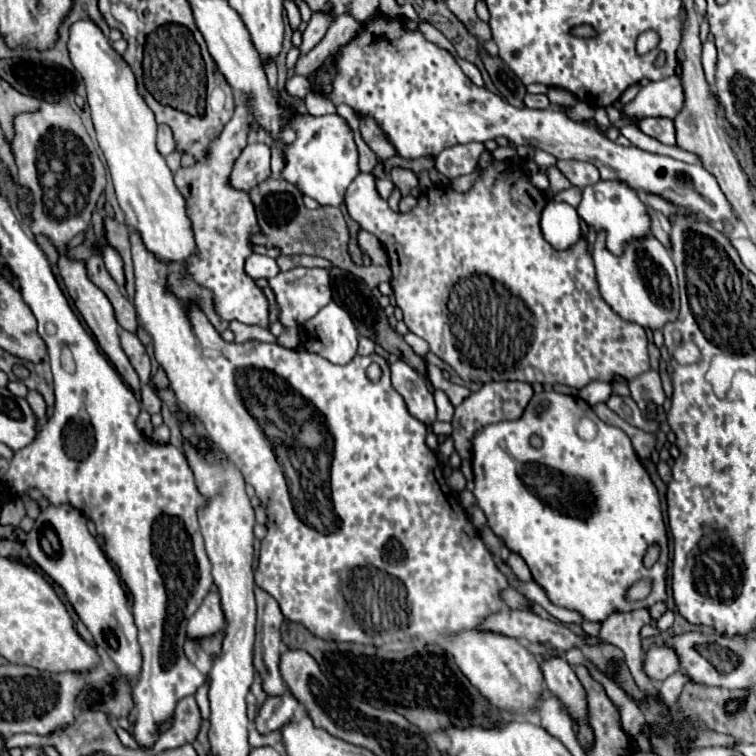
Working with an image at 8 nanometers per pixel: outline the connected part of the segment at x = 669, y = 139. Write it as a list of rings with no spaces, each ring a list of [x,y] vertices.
[[[640,118],[638,120],[638,128],[660,140],[662,144],[668,144],[668,146],[676,146],[676,136],[674,136],[674,122],[668,120],[668,118]]]

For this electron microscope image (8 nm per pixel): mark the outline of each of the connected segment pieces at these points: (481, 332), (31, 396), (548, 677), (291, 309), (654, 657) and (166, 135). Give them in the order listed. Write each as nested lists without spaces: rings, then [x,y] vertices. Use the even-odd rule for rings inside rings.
[[[486,152],[482,160],[484,172],[480,176],[480,180],[474,182],[474,190],[466,192],[466,194],[458,194],[454,190],[426,190],[420,194],[418,198],[418,206],[408,212],[408,214],[396,214],[392,212],[392,208],[388,206],[388,202],[378,194],[376,190],[376,178],[372,174],[360,172],[354,182],[348,186],[346,190],[346,210],[350,214],[350,218],[354,222],[358,222],[362,226],[362,230],[372,232],[380,244],[384,246],[384,250],[388,252],[390,258],[390,270],[392,270],[392,288],[394,288],[394,296],[396,296],[396,304],[402,308],[404,312],[404,322],[408,326],[410,332],[418,334],[420,338],[424,338],[430,346],[430,350],[442,358],[446,364],[450,364],[454,368],[454,372],[464,380],[464,382],[500,382],[500,380],[520,380],[520,382],[528,382],[528,384],[564,384],[564,386],[572,386],[572,388],[584,388],[588,382],[592,380],[604,380],[604,382],[612,382],[614,374],[624,376],[626,380],[634,380],[636,376],[644,374],[650,370],[650,360],[648,360],[648,338],[642,326],[638,326],[636,322],[628,322],[624,318],[620,318],[600,296],[598,290],[598,282],[596,282],[596,274],[594,274],[594,262],[592,262],[592,254],[588,252],[588,240],[586,236],[582,236],[576,244],[572,244],[566,250],[556,250],[552,248],[540,230],[540,214],[544,210],[544,194],[532,186],[532,182],[528,180],[528,174],[522,170],[520,164],[516,162],[494,162],[488,164],[490,154]],[[450,292],[454,294],[454,306],[452,306],[452,314],[454,314],[454,342],[452,342],[452,328],[450,328],[450,310],[448,310],[448,302],[450,302]]]
[[[30,390],[30,392],[28,392],[28,402],[30,402],[30,406],[32,406],[32,410],[34,410],[34,414],[36,414],[38,418],[46,416],[46,402],[44,402],[44,398],[42,398],[40,392]]]
[[[552,656],[544,658],[540,668],[548,690],[558,696],[568,708],[568,714],[580,722],[580,744],[592,744],[592,732],[588,726],[584,726],[584,688],[580,686],[580,680],[576,678],[570,664],[562,656]]]
[[[292,268],[288,272],[280,272],[278,276],[270,278],[270,288],[276,294],[278,306],[280,306],[280,322],[286,328],[298,328],[304,322],[308,322],[312,316],[318,314],[320,308],[324,308],[332,300],[332,288],[330,288],[330,270],[326,268]]]
[[[652,646],[644,654],[644,670],[650,680],[662,682],[680,670],[680,656],[670,646]]]
[[[160,124],[160,126],[158,126],[158,152],[160,152],[162,156],[166,156],[166,154],[170,154],[174,148],[176,148],[176,142],[174,142],[174,138],[172,138],[172,130],[170,130],[166,124]]]

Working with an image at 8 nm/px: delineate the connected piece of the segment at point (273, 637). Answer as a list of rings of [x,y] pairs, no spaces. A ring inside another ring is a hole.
[[[254,588],[256,604],[258,604],[258,622],[256,622],[256,644],[254,644],[254,666],[264,680],[266,694],[280,694],[284,690],[284,682],[280,678],[278,662],[282,650],[280,626],[282,612],[278,602],[262,588]]]

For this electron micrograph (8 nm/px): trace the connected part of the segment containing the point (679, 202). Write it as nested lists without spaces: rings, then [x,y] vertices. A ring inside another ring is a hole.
[[[384,16],[372,18],[368,24],[362,26],[362,30],[356,34],[354,40],[350,40],[334,58],[326,62],[328,66],[334,68],[336,78],[332,92],[328,98],[334,104],[348,104],[352,106],[358,114],[370,114],[376,118],[378,126],[388,134],[392,144],[396,146],[398,154],[402,158],[414,160],[420,156],[436,156],[444,146],[454,146],[454,144],[466,144],[466,142],[486,142],[494,140],[498,136],[508,138],[512,144],[528,144],[536,150],[550,152],[552,156],[560,158],[572,158],[572,160],[584,160],[596,164],[600,170],[602,180],[618,180],[628,184],[636,192],[646,192],[646,194],[658,194],[666,202],[672,202],[676,206],[686,208],[688,212],[700,216],[702,220],[706,218],[712,224],[724,224],[724,222],[734,222],[734,210],[724,192],[720,190],[716,178],[700,164],[686,164],[680,160],[674,160],[670,156],[658,156],[644,152],[636,146],[624,148],[606,136],[602,136],[598,130],[592,126],[586,126],[582,122],[570,120],[562,110],[556,108],[546,108],[546,110],[530,110],[530,108],[514,108],[508,102],[504,102],[500,96],[494,92],[476,86],[456,64],[456,60],[442,48],[434,46],[428,42],[422,32],[412,32],[408,30],[400,20],[388,20]]]

